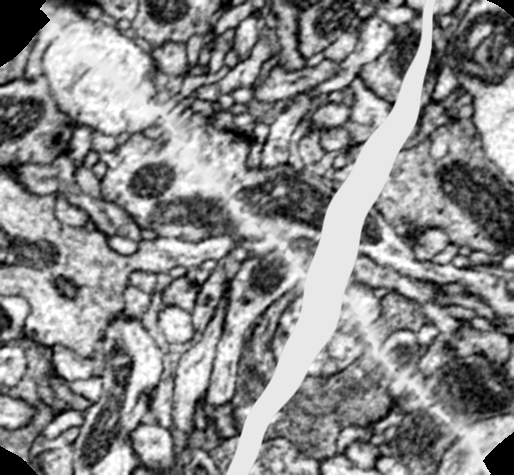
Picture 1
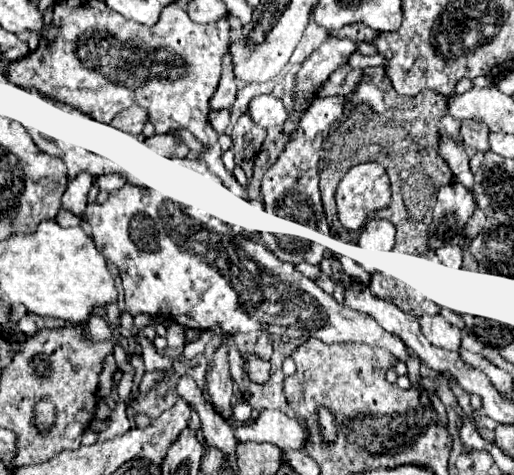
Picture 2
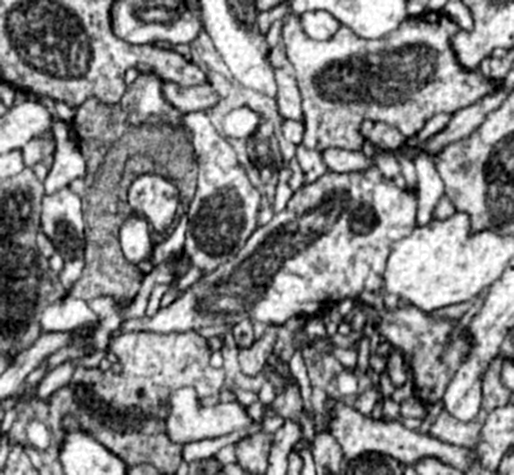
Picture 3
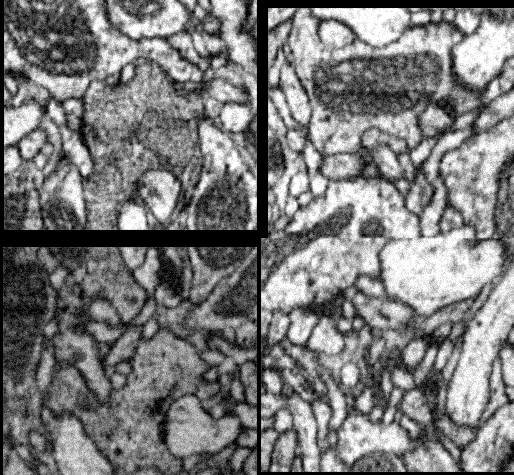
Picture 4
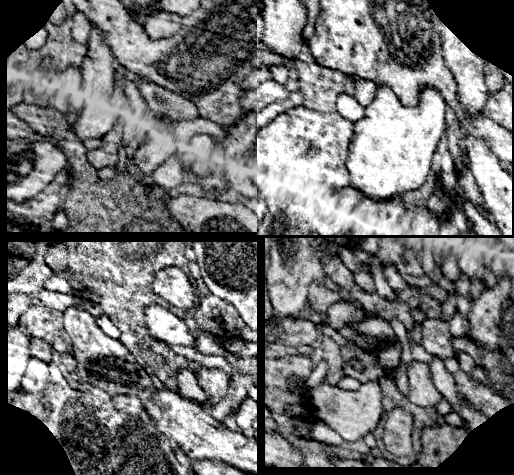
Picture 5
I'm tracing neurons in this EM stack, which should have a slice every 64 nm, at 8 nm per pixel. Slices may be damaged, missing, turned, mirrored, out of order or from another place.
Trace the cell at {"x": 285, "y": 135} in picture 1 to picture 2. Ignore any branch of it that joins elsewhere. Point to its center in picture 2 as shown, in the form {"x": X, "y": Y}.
{"x": 220, "y": 384}

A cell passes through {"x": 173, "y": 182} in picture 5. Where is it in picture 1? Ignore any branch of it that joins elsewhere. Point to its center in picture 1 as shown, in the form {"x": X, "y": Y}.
{"x": 175, "y": 321}

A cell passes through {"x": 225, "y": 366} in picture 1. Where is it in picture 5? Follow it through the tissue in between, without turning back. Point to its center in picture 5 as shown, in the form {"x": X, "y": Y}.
{"x": 232, "y": 251}

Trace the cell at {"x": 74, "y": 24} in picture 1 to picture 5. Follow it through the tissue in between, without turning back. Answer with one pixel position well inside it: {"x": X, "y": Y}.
{"x": 392, "y": 153}

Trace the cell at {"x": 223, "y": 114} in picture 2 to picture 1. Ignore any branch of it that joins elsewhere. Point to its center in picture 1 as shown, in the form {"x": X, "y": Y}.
{"x": 146, "y": 281}

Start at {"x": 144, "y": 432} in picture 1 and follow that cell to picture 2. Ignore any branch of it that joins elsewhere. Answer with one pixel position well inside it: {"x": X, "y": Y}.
{"x": 381, "y": 10}

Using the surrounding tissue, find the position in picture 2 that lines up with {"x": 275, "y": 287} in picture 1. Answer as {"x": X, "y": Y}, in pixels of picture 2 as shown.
{"x": 311, "y": 215}

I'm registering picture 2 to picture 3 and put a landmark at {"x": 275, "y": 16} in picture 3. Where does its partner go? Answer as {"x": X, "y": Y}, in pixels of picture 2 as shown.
{"x": 243, "y": 2}

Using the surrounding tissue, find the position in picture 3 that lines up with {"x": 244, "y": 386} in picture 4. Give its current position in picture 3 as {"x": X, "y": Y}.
{"x": 241, "y": 377}

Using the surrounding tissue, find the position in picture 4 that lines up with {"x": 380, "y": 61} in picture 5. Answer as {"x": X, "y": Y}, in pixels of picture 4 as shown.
{"x": 480, "y": 214}

